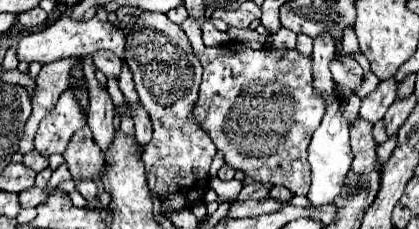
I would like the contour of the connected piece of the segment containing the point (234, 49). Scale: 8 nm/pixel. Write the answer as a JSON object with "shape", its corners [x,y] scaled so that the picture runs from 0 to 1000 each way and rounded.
{"shape":[[[446,79],[432,122],[484,279],[484,358],[461,507],[504,594],[518,655],[537,672],[537,707],[623,803],[680,812],[695,847],[728,856],[742,812],[733,638],[742,620],[742,576],[766,541],[776,489],[771,428],[742,384],[742,245],[723,245],[714,218],[604,218],[556,175],[527,210],[499,210],[480,175],[480,114],[470,87]]]}

